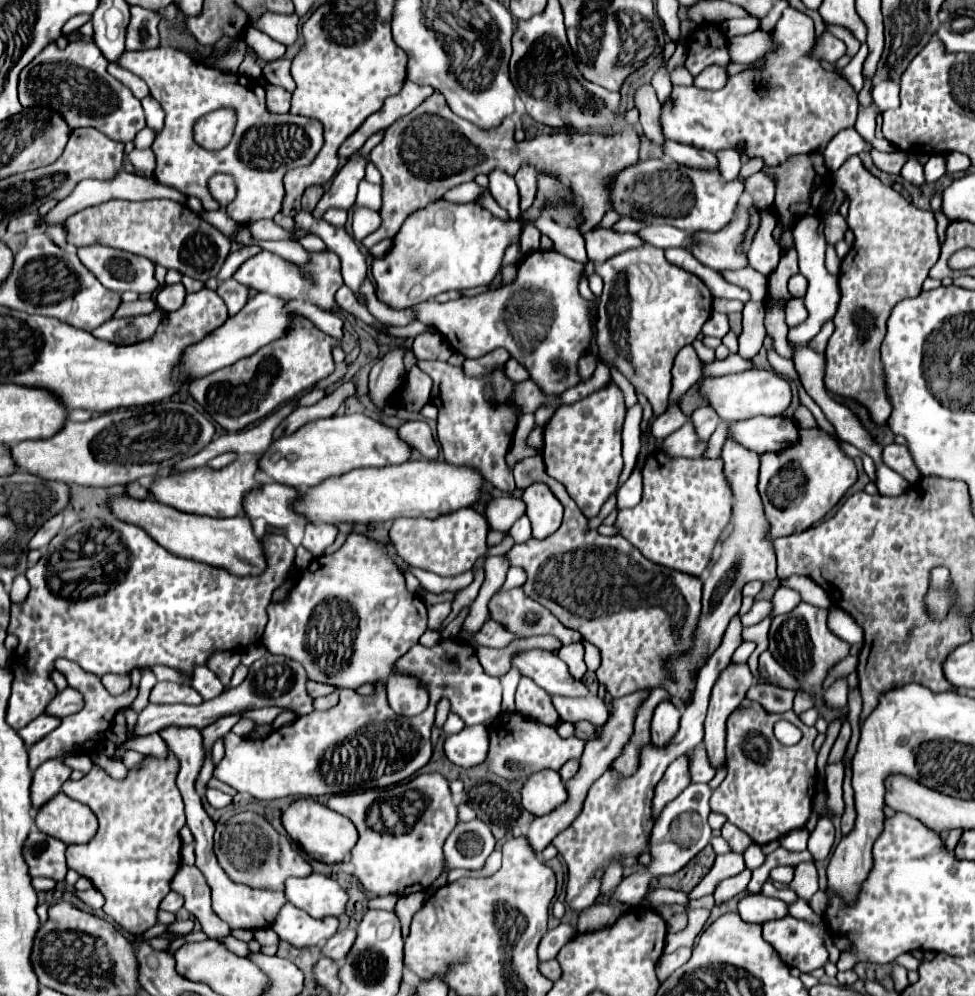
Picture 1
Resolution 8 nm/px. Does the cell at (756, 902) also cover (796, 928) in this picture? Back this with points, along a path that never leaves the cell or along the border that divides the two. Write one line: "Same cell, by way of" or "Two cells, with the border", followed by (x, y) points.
Two cells, with the border (762, 924), (769, 922), (771, 919), (780, 919), (781, 917), (784, 917), (788, 914)

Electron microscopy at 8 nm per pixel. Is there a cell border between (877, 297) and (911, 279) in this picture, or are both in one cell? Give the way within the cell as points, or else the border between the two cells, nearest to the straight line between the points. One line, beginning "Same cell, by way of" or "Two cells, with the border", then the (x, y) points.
Same cell, by way of (892, 281)

